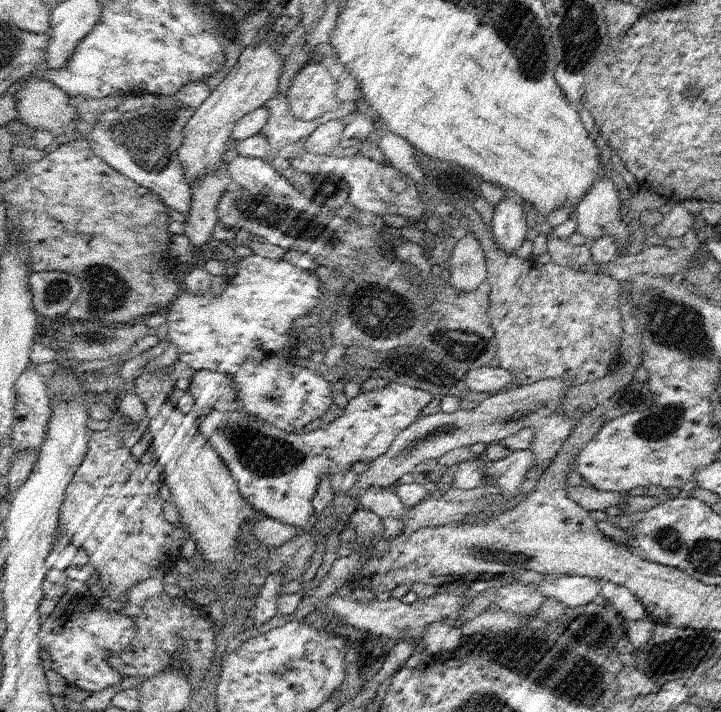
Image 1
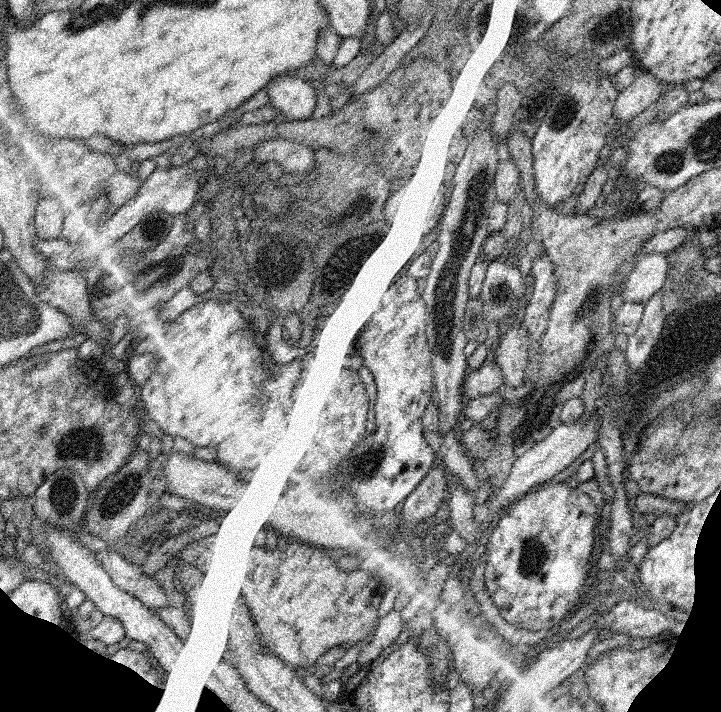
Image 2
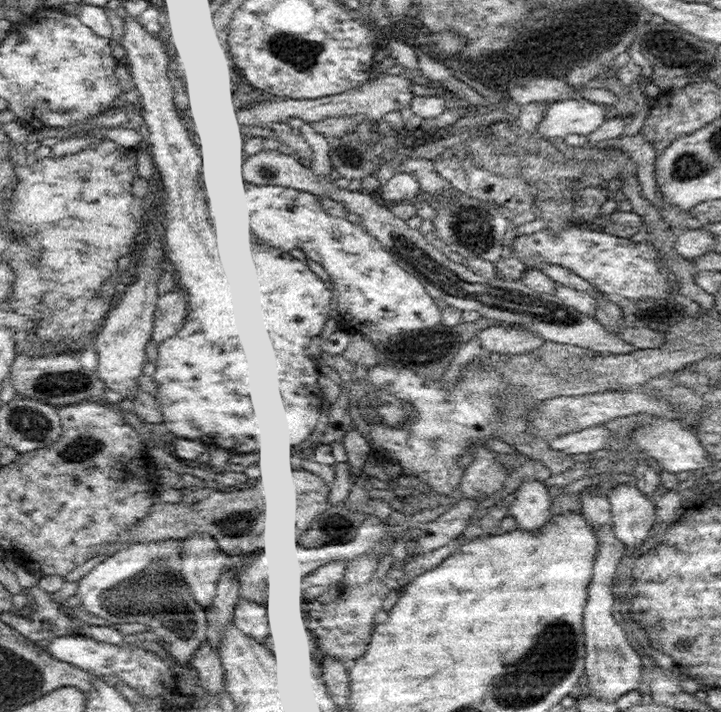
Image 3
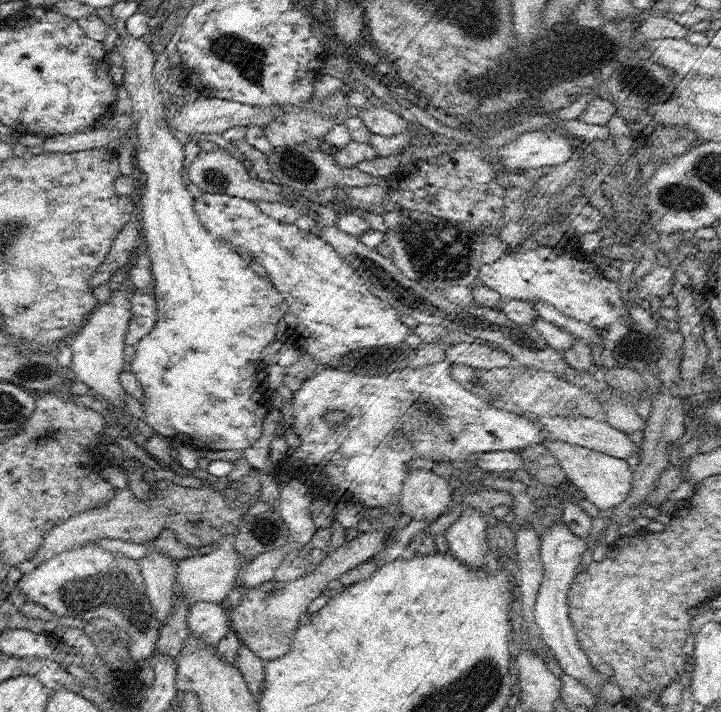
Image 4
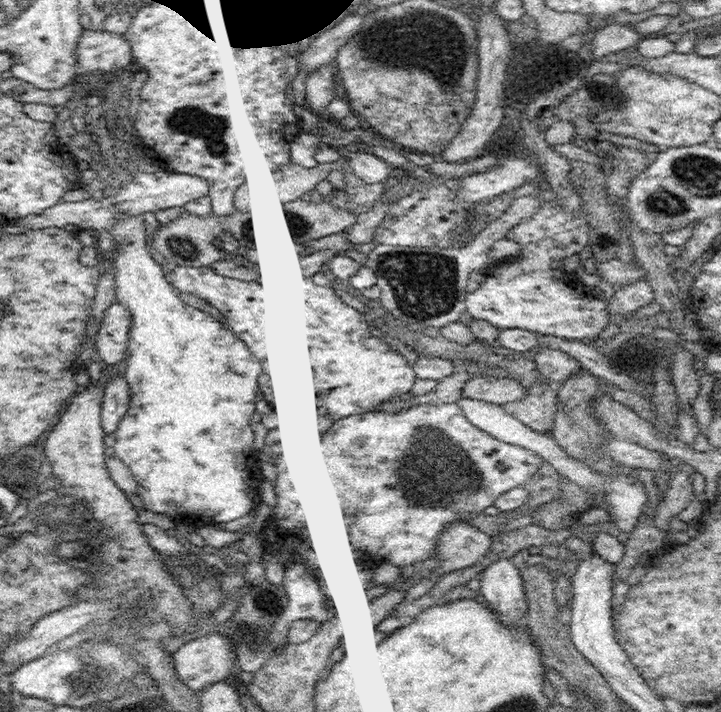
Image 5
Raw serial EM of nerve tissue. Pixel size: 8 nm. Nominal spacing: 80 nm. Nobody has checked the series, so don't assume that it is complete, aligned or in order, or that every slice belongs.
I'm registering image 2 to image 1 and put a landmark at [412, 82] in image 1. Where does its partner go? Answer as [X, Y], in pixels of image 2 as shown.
[136, 97]

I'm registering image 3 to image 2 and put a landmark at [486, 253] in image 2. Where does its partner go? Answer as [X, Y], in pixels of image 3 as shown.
[498, 268]

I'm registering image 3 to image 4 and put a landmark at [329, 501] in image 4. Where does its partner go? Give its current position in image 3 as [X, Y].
[394, 493]

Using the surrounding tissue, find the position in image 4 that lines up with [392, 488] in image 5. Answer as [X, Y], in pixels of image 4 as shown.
[363, 435]

